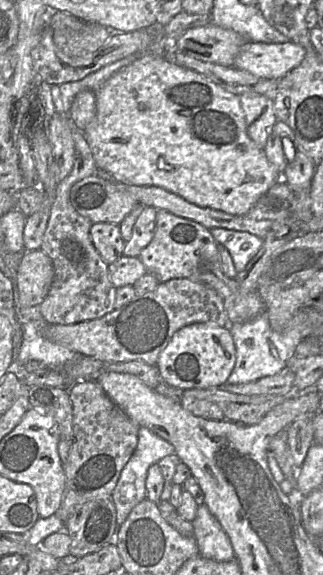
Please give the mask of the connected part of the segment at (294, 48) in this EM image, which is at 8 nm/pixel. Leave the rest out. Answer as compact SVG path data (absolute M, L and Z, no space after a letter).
M291 41L282 44L246 42L240 49L234 66L262 79L279 80L298 67L305 49Z

